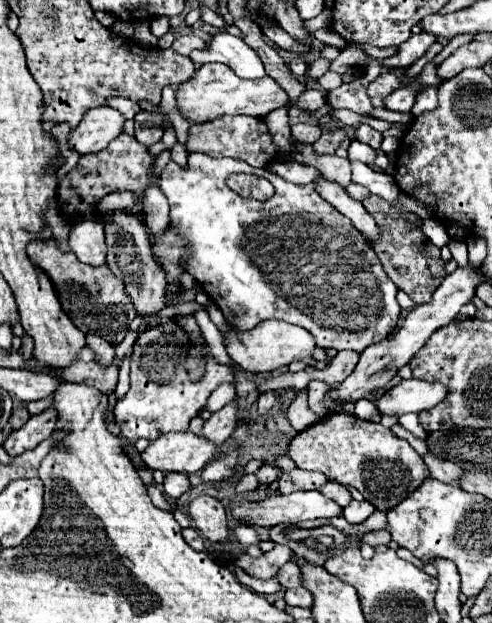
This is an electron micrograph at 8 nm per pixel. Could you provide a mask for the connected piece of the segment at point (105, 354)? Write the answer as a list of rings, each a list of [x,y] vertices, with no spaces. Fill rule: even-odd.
[[[90,333],[90,335],[86,335],[86,347],[90,347],[94,351],[98,365],[102,365],[102,367],[112,365],[112,361],[114,361],[114,345],[110,345],[102,337]]]

